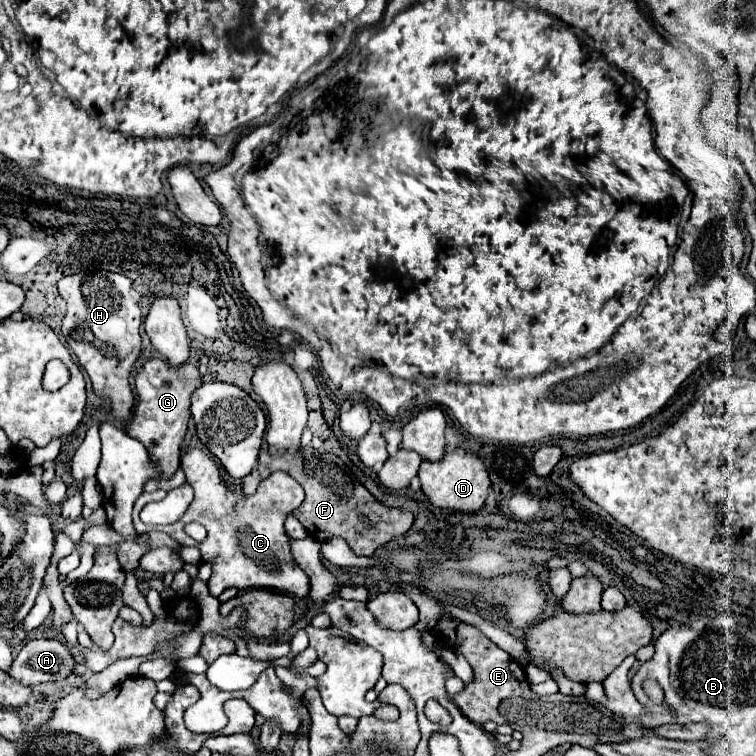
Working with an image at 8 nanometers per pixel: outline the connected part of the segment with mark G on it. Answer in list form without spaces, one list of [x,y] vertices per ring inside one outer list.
[[[150,359],[136,373],[136,405],[126,433],[144,443],[150,457],[160,465],[164,479],[170,479],[180,467],[180,445],[184,441],[190,419],[190,395],[200,383],[202,375],[192,363],[170,367],[162,359]]]

